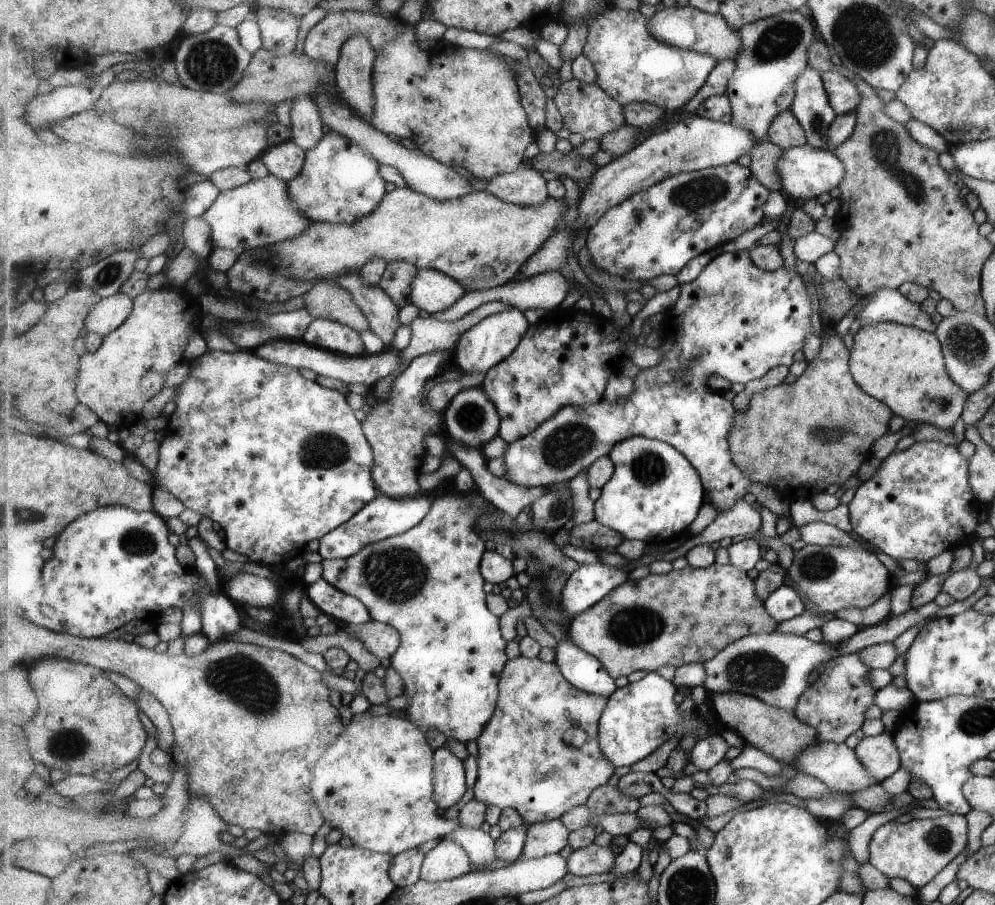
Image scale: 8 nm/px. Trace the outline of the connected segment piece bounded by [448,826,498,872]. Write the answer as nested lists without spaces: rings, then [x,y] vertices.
[[[459,827],[455,832],[448,834],[449,837],[455,838],[461,846],[469,853],[475,871],[495,871],[498,867],[490,870],[489,866],[498,862],[496,853],[496,840],[490,833],[485,833],[480,829]]]

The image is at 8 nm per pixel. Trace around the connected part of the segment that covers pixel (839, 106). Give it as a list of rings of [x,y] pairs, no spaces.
[[[835,71],[824,72],[821,79],[835,116],[845,115],[857,108],[861,102],[861,93],[853,81]]]

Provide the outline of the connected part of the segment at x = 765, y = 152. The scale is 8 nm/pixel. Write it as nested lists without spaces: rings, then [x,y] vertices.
[[[765,140],[754,146],[749,168],[760,178],[763,184],[767,185],[771,191],[781,191],[782,184],[779,171],[777,170],[777,161],[784,153],[779,145],[771,140]]]

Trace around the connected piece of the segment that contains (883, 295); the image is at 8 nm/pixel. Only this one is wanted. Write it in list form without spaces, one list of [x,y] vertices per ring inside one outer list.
[[[880,288],[869,295],[871,300],[855,316],[860,327],[887,321],[935,334],[936,325],[931,322],[929,315],[917,303],[902,296],[897,289]]]

